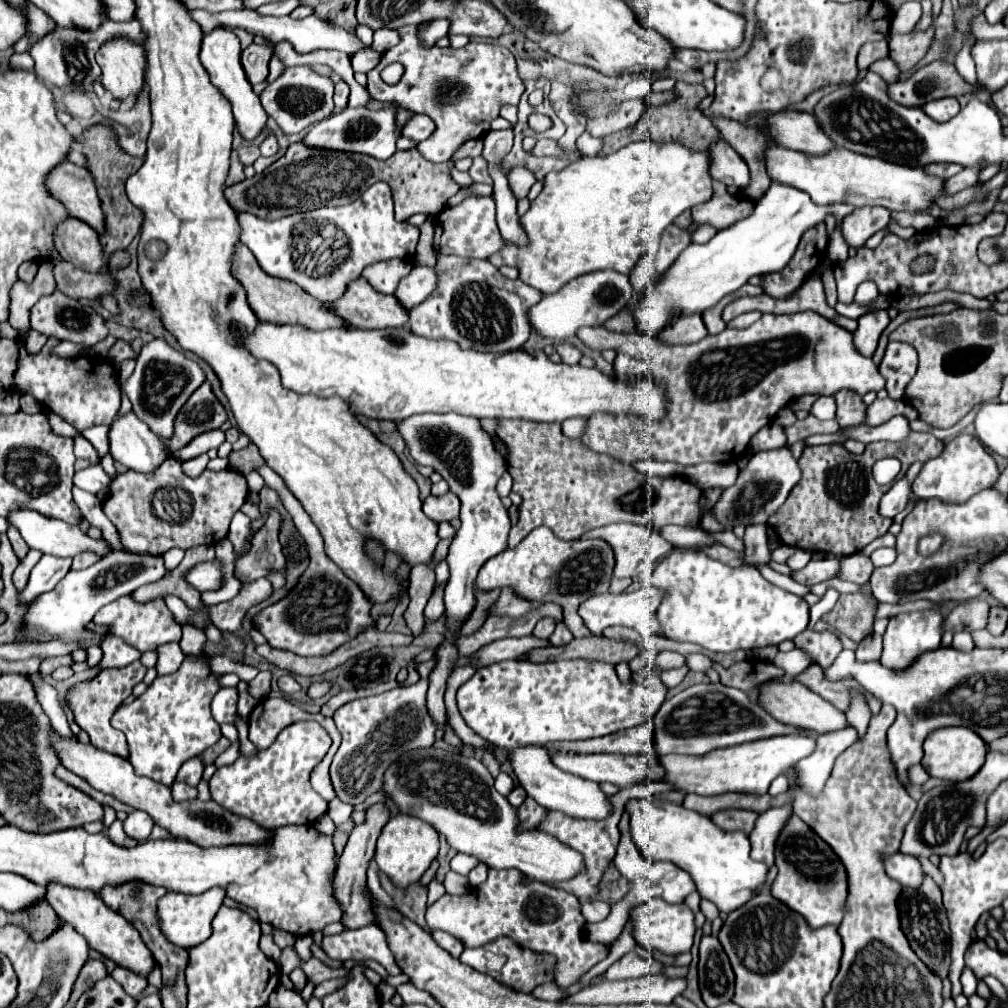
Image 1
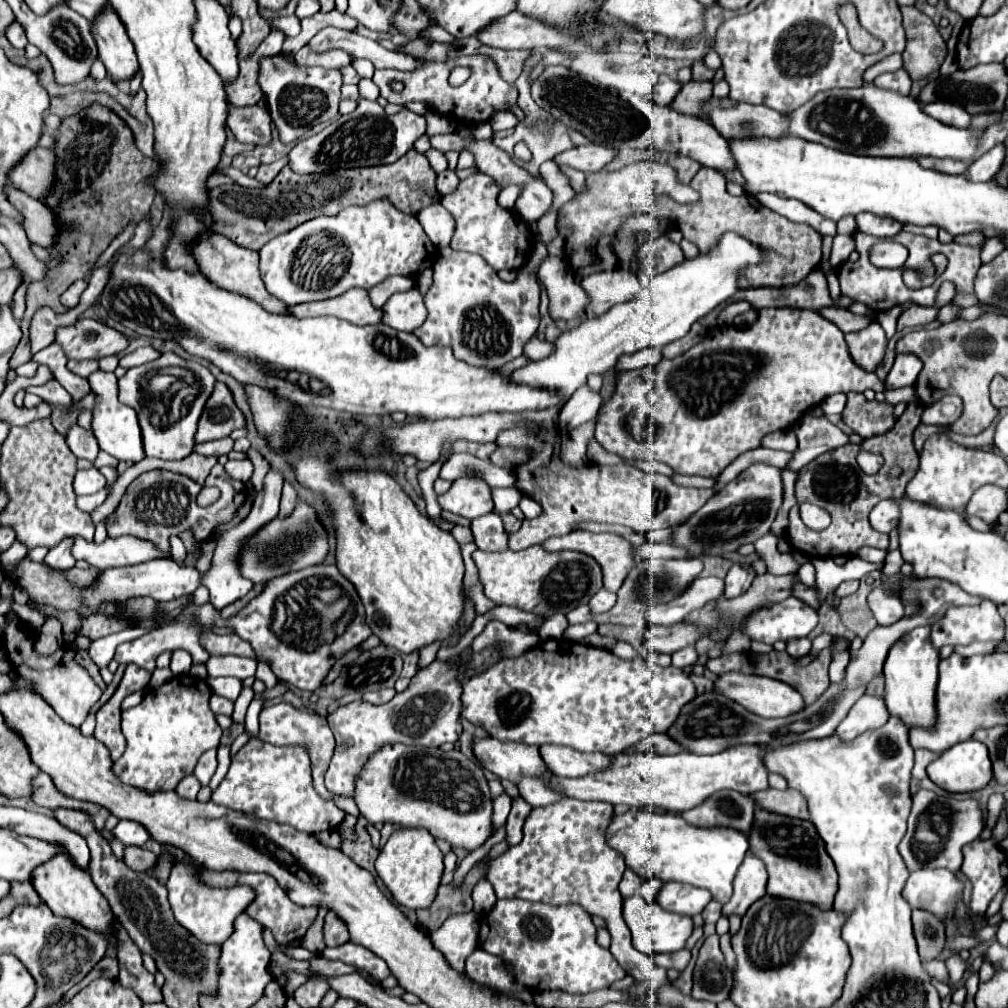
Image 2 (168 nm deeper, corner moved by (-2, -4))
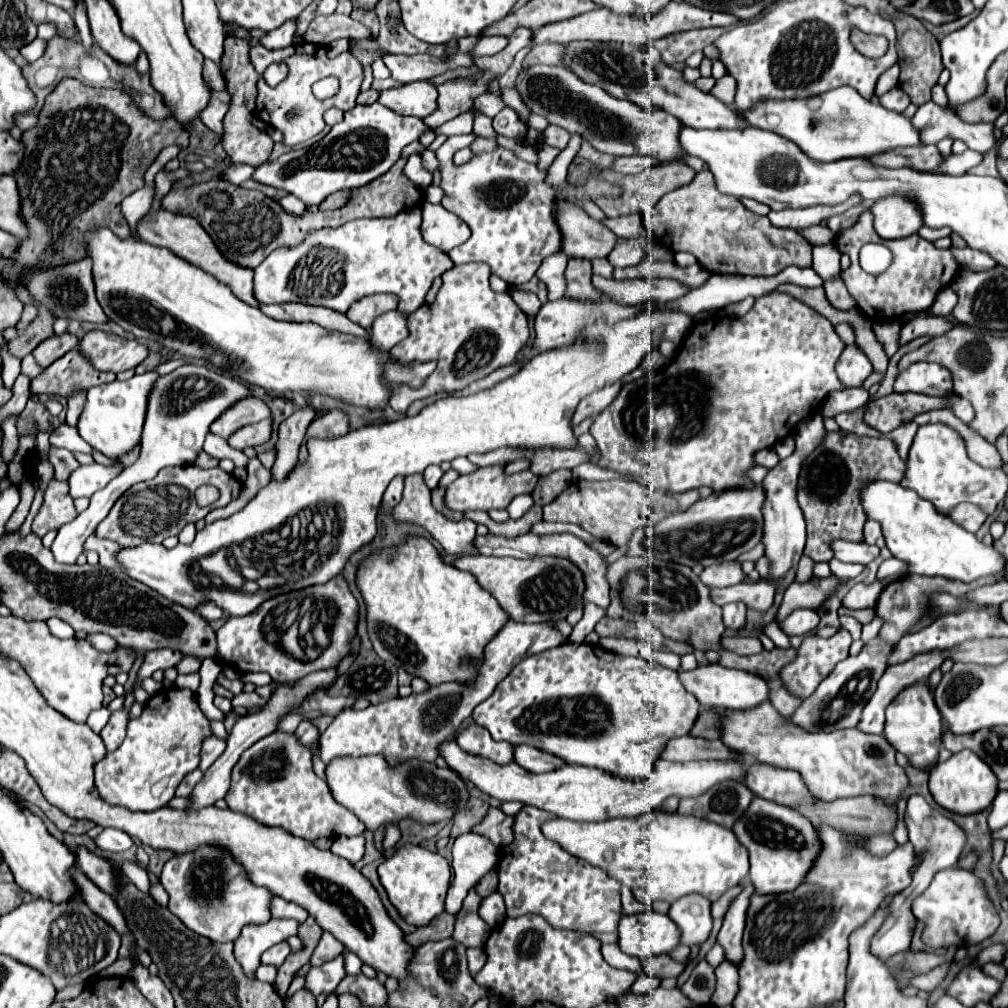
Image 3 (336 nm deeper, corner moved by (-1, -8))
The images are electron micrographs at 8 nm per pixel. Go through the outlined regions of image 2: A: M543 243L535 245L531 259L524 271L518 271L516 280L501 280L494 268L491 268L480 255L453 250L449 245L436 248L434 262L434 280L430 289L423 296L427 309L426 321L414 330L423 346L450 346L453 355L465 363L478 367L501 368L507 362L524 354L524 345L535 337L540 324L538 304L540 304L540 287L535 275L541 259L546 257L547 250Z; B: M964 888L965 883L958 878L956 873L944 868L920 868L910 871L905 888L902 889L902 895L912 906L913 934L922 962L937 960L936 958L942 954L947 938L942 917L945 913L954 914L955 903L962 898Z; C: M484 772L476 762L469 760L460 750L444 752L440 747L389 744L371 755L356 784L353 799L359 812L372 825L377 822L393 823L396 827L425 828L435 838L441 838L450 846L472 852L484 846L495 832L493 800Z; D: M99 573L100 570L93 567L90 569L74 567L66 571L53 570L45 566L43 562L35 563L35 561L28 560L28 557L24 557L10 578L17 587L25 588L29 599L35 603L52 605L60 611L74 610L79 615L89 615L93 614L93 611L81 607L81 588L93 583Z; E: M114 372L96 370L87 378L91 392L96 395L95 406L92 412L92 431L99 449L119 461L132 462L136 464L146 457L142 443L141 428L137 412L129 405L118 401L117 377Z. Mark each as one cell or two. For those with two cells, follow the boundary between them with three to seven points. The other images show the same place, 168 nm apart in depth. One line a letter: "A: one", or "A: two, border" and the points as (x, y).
A: one
B: two, border (912, 909), (914, 907), (924, 908), (941, 918)
C: one
D: one
E: one

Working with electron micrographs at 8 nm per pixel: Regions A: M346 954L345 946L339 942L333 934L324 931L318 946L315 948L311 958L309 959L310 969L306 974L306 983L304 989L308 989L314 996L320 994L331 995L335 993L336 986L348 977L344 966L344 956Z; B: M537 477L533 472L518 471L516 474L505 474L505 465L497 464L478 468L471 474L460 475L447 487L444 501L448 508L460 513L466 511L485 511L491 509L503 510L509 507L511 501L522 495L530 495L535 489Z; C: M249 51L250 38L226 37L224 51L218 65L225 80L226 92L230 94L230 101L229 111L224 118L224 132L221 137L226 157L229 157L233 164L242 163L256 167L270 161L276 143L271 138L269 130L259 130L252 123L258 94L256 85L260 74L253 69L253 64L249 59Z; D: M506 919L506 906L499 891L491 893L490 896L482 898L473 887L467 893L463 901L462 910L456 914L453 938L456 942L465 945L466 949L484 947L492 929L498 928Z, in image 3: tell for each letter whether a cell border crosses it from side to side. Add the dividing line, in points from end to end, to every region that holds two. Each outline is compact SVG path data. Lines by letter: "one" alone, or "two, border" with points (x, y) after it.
A: two, border (345, 951), (341, 951), (321, 965), (310, 967)
B: one
C: one
D: two, border (483, 898), (478, 907), (478, 915), (492, 928)

